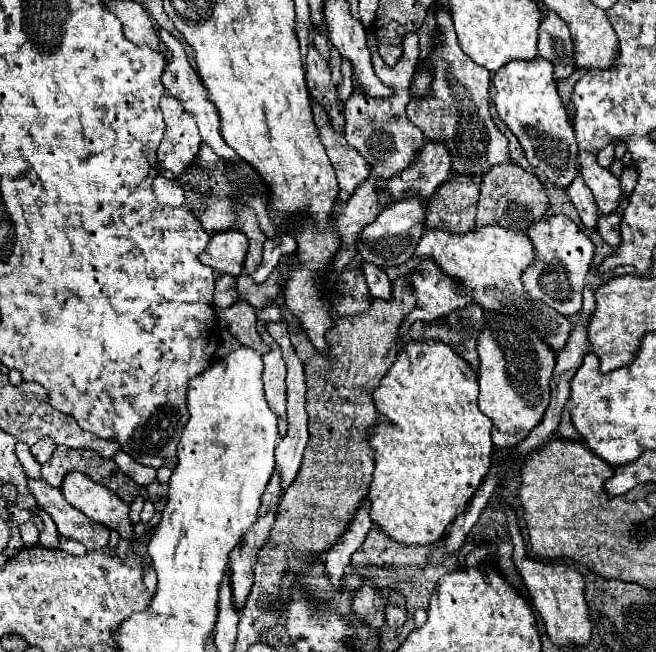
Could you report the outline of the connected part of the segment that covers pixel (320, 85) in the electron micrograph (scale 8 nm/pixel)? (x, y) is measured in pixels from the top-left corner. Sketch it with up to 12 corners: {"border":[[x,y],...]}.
{"border":[[309,44],[307,88],[341,132],[343,102],[331,80],[329,62]]}

